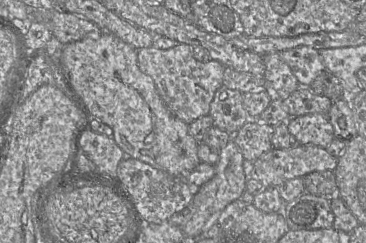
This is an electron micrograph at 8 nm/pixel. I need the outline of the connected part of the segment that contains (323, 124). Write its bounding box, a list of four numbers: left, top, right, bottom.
[287,113,335,148]

